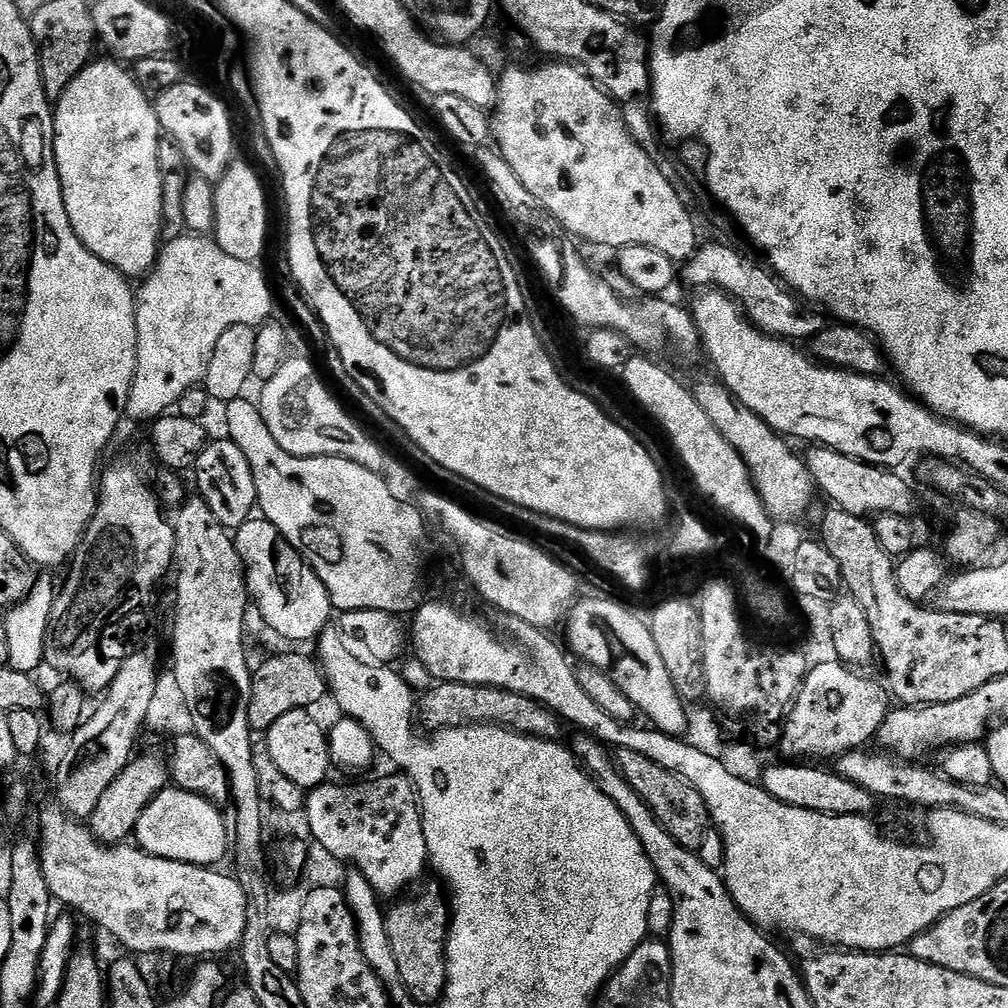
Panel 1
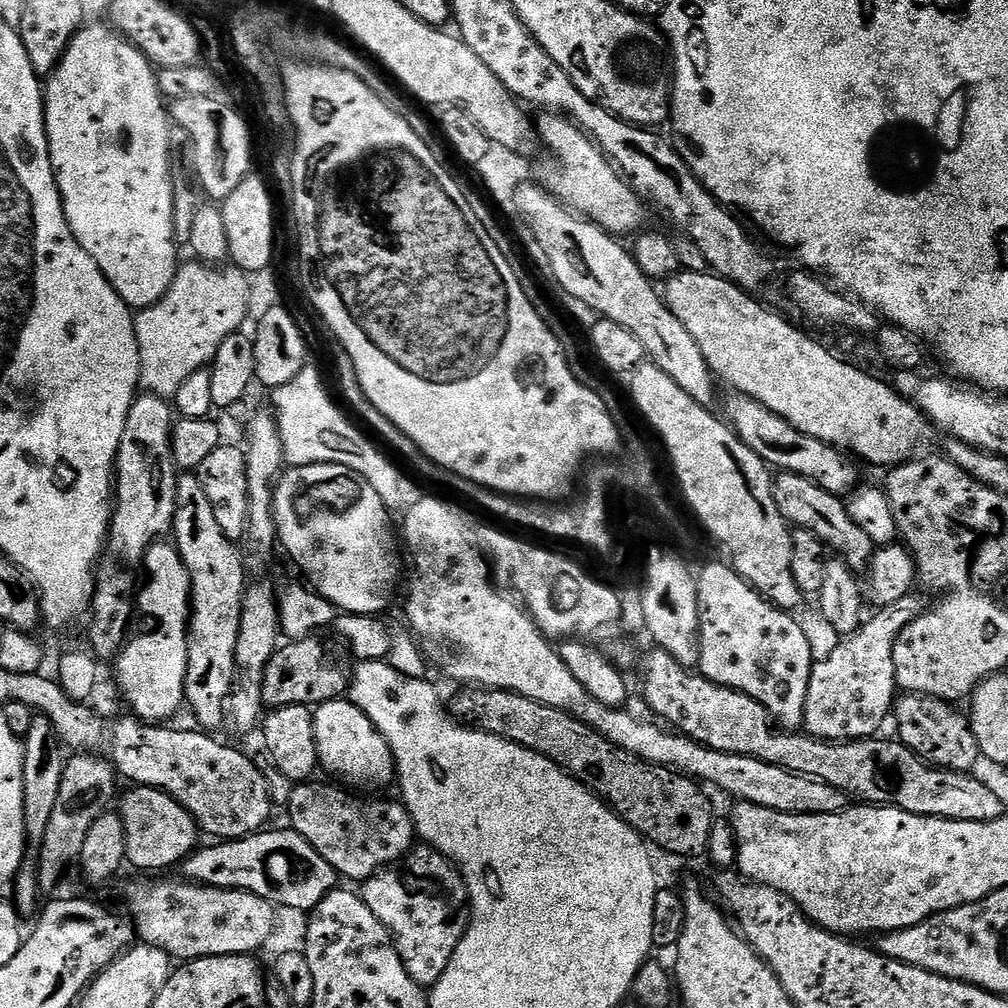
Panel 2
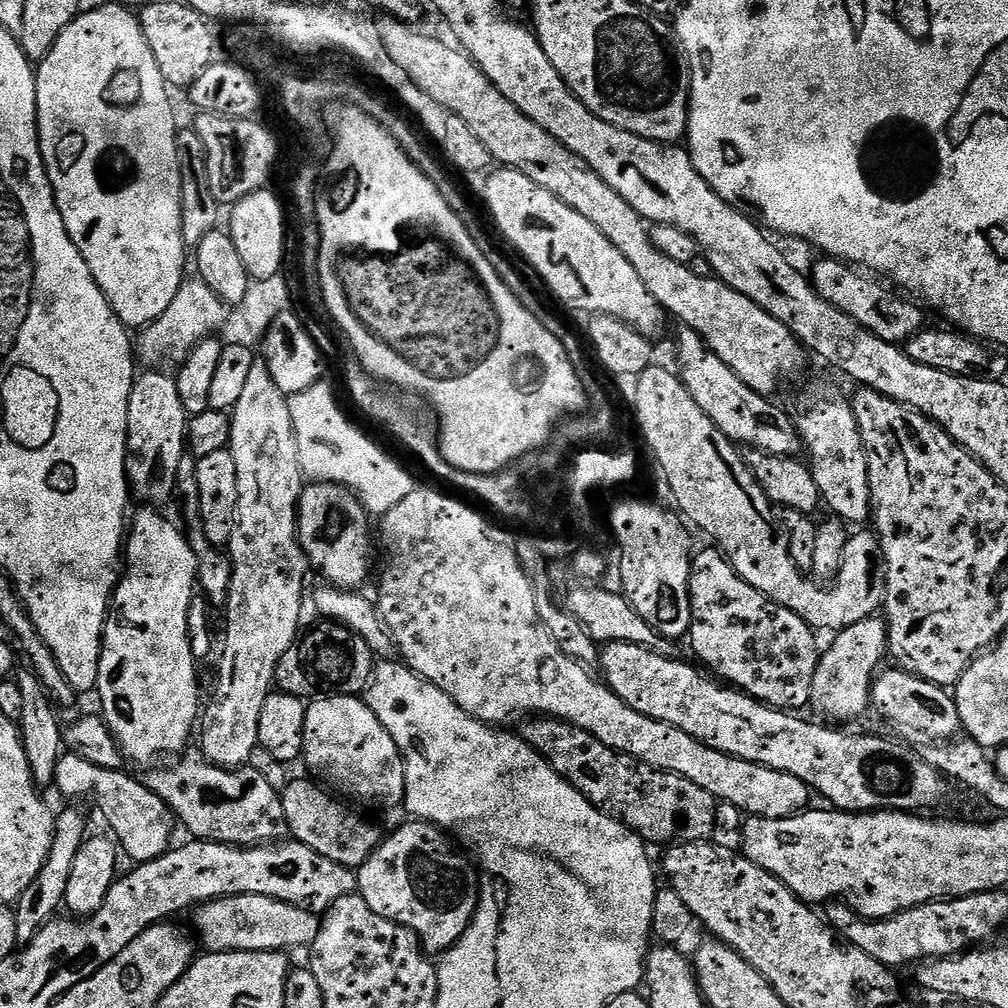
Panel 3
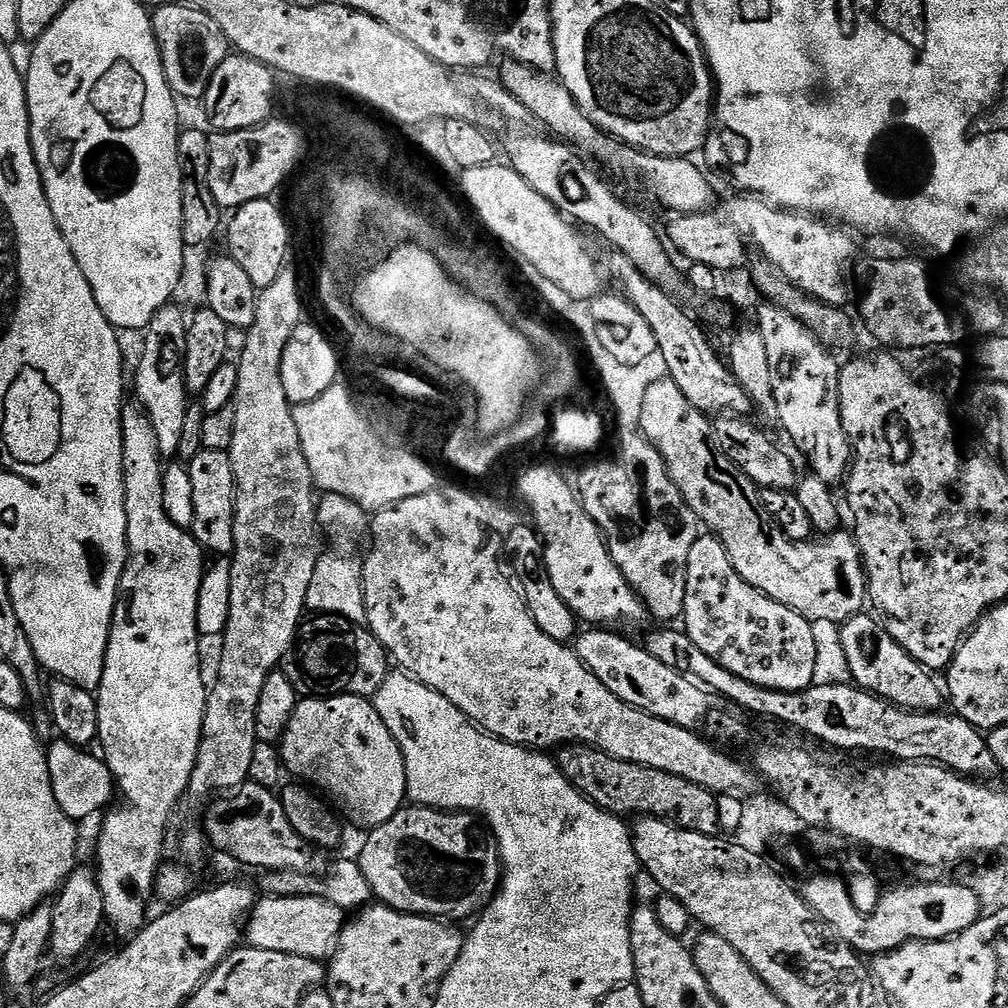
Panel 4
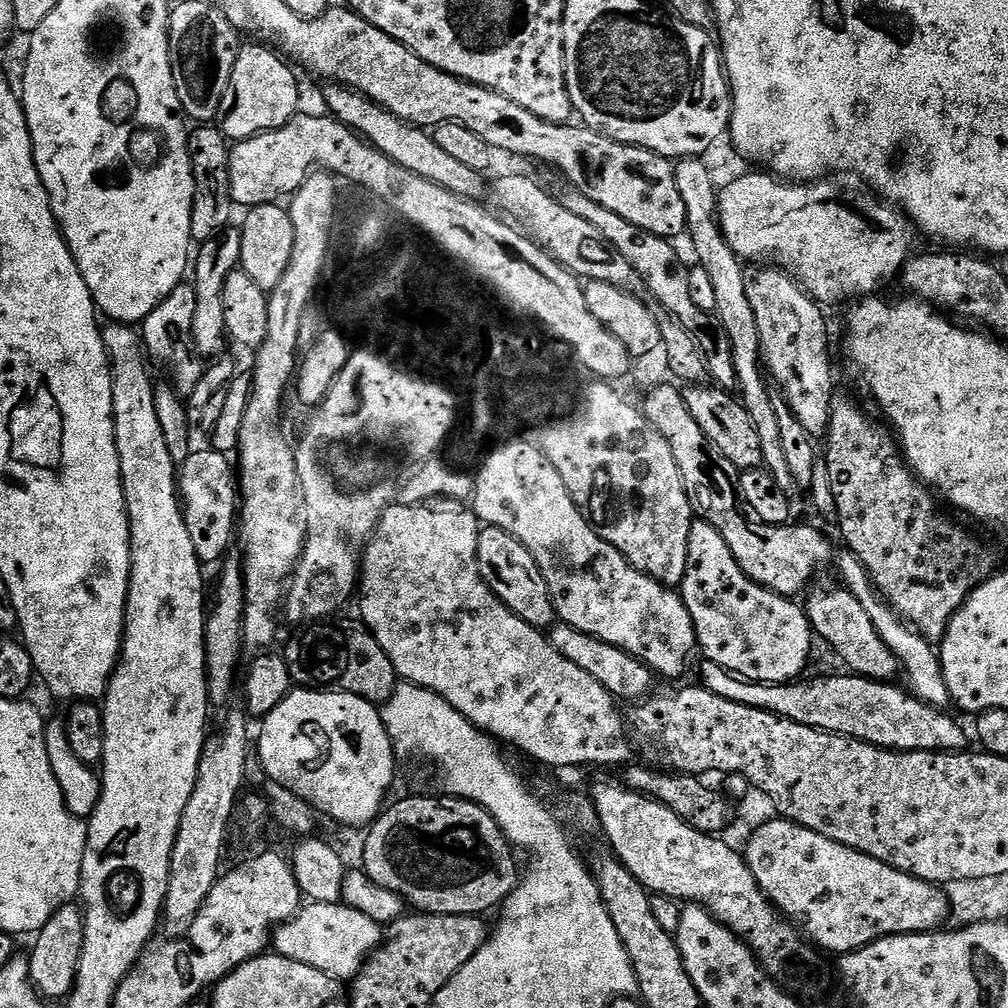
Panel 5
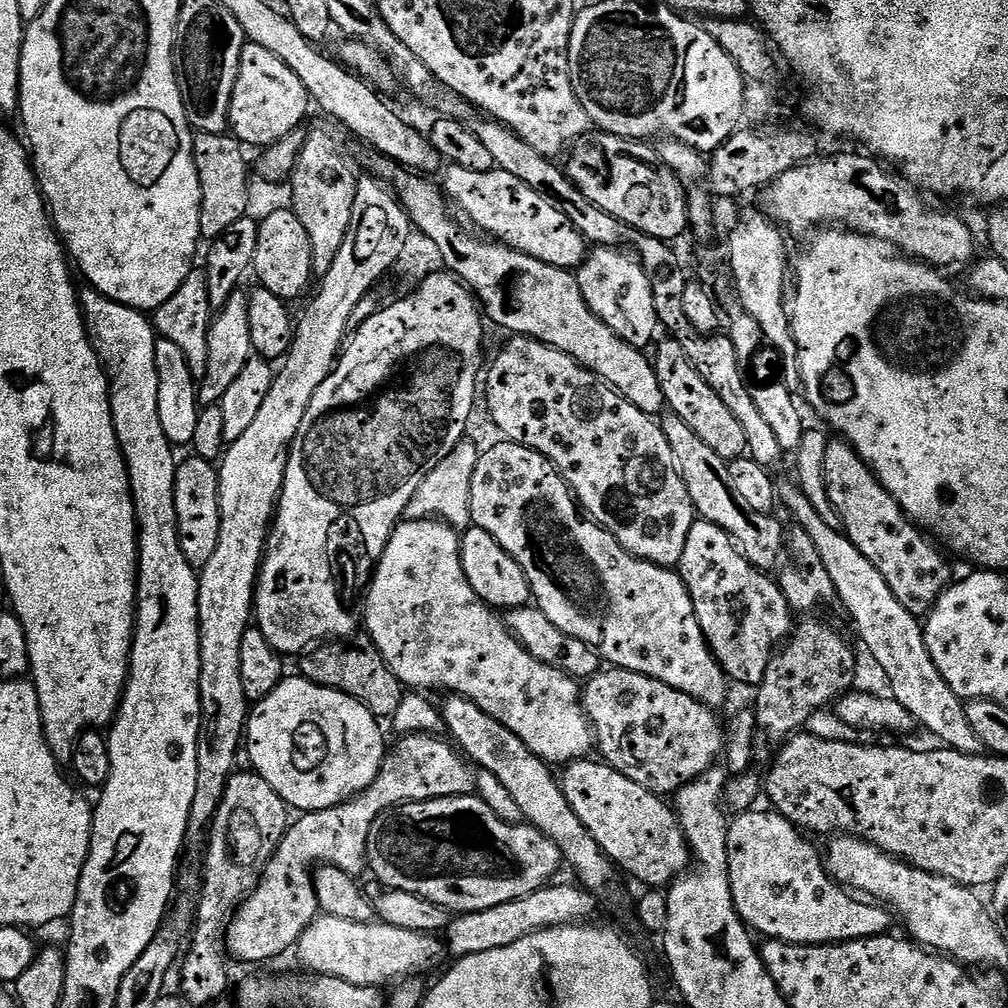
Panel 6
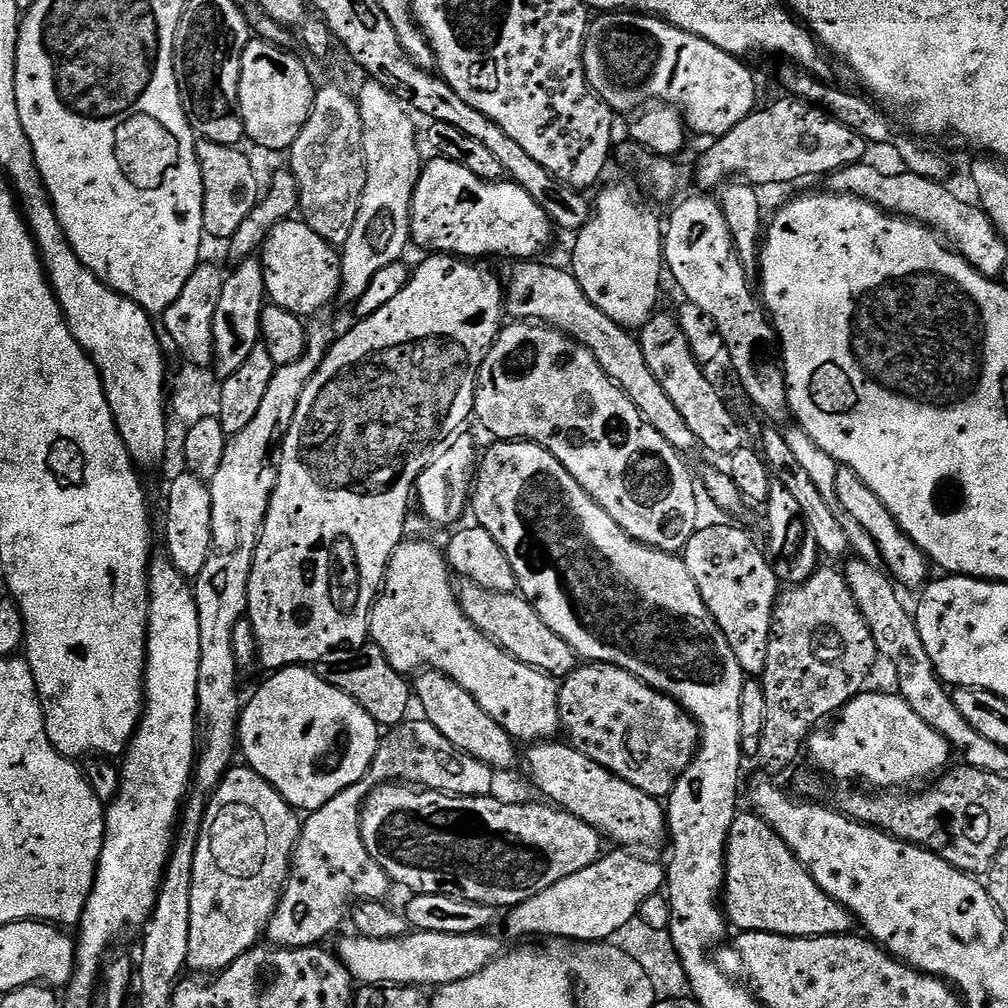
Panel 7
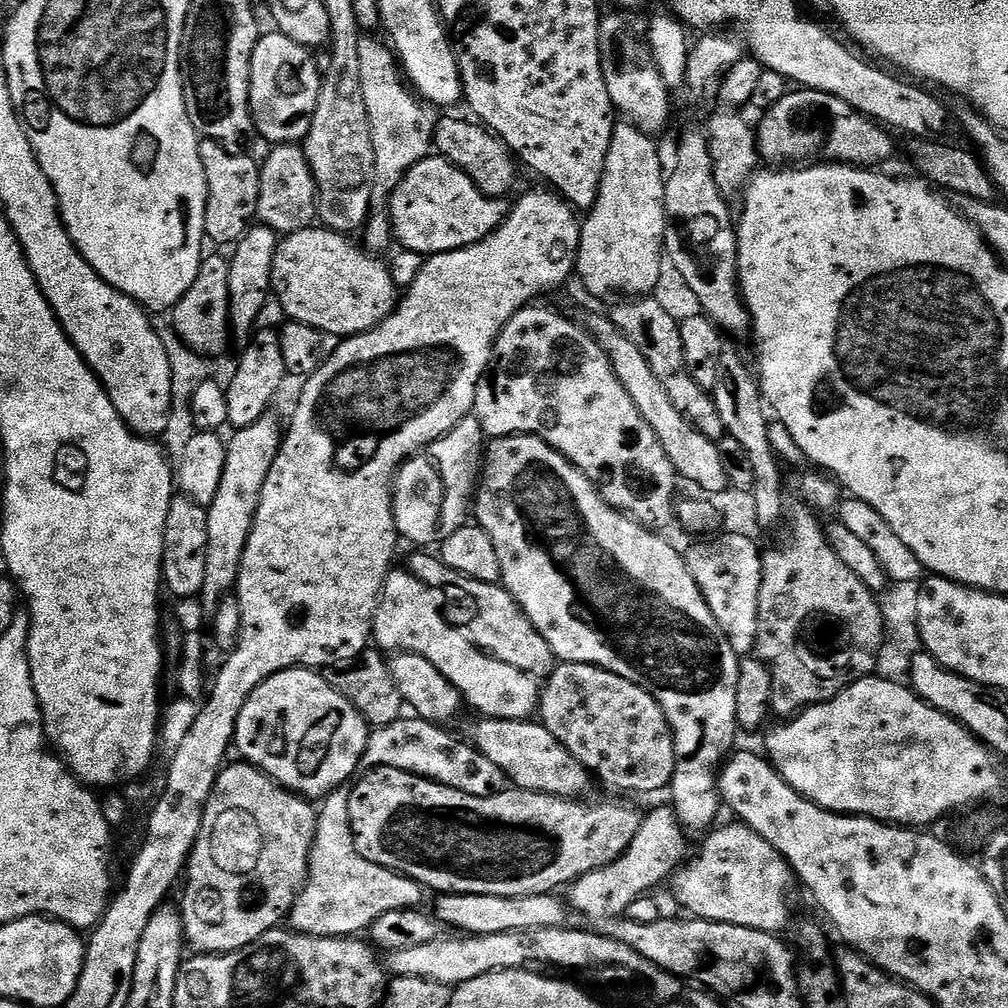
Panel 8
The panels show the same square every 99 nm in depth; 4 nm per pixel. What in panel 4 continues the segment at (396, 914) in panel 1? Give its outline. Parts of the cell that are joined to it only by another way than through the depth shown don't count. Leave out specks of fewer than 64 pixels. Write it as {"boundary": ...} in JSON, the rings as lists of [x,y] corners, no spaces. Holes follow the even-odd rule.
{"boundary":[[[405,806],[390,822],[371,829],[368,841],[358,855],[362,874],[370,882],[372,895],[387,908],[412,912],[415,916],[431,916],[445,922],[460,922],[484,911],[500,891],[502,865],[496,837],[473,813],[445,812],[439,808]]]}

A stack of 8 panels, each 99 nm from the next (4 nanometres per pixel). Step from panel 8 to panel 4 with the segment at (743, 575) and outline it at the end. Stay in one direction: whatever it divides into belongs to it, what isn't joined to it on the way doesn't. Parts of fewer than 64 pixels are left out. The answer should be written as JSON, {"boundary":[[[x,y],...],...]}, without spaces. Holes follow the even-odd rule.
{"boundary":[[[701,534],[690,546],[682,628],[698,650],[710,654],[730,674],[770,690],[797,692],[811,688],[817,661],[811,626],[812,621],[790,610],[790,606],[782,606],[782,602],[774,602],[774,598],[750,586],[734,570],[728,551],[715,535]]]}

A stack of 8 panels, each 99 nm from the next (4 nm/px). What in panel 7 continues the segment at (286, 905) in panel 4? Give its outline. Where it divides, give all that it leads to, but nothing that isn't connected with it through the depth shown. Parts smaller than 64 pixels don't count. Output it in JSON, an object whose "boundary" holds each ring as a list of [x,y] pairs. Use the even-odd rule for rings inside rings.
{"boundary":[[[409,931],[397,940],[366,938],[349,934],[340,940],[338,959],[348,967],[353,981],[364,986],[382,984],[411,984],[443,986],[470,978],[501,955],[502,947],[492,934],[434,934],[433,932]]]}

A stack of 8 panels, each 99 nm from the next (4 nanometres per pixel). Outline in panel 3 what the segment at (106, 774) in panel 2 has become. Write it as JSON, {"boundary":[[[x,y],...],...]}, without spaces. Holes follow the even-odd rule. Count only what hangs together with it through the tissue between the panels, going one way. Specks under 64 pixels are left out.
{"boundary":[[[68,807],[72,808],[68,808],[64,813],[56,816],[56,829],[50,846],[50,854],[46,858],[42,870],[38,870],[38,878],[34,878],[34,882],[30,882],[30,886],[26,886],[26,890],[14,905],[18,922],[18,945],[20,946],[29,944],[40,933],[42,926],[46,926],[48,921],[59,913],[56,911],[61,911],[66,885],[70,883],[70,870],[74,866],[74,857],[89,835],[88,820],[76,809],[79,807]]]}

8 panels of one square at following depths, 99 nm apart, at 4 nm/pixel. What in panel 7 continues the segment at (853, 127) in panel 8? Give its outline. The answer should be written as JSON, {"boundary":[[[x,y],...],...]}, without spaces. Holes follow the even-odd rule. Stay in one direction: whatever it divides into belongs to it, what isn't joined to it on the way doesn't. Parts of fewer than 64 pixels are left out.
{"boundary":[[[783,98],[769,108],[757,107],[749,116],[742,118],[734,130],[726,135],[713,139],[712,144],[700,156],[696,164],[697,189],[719,189],[725,182],[739,178],[753,186],[760,184],[792,184],[795,180],[808,180],[811,176],[827,178],[833,172],[842,170],[846,166],[854,166],[865,159],[864,151],[870,148],[867,140],[863,140],[850,126],[842,126],[833,116],[828,115],[822,108],[814,104],[805,104],[795,98]]]}

